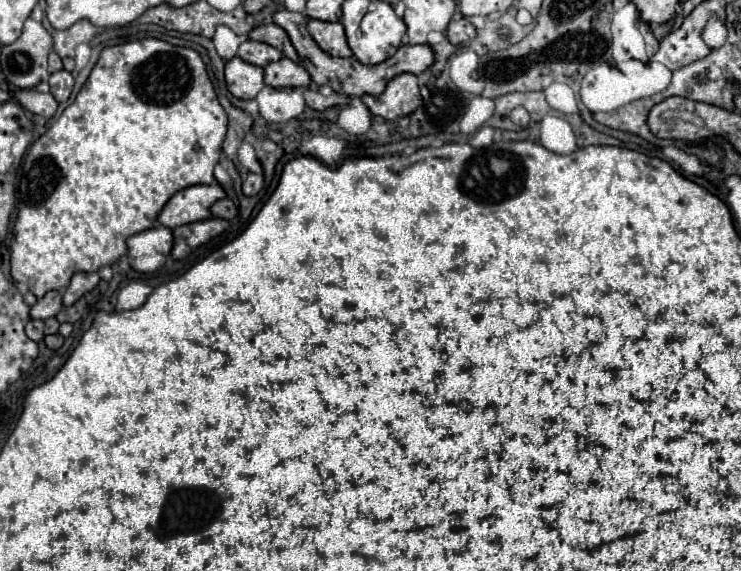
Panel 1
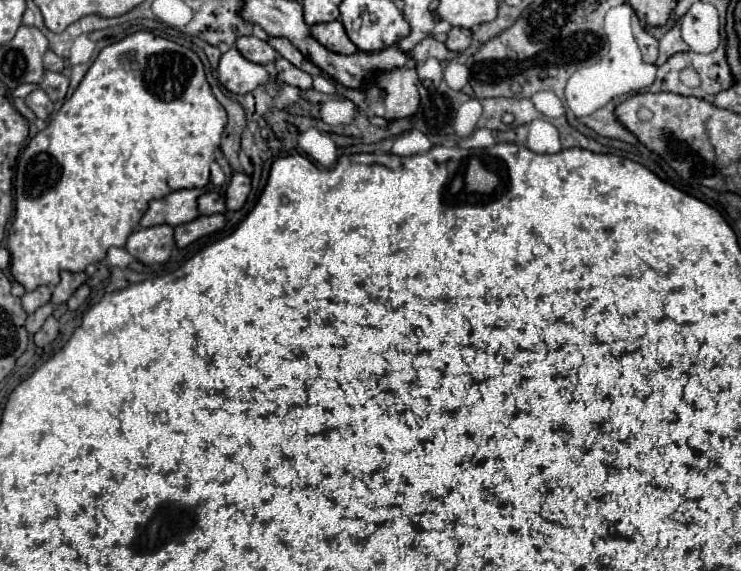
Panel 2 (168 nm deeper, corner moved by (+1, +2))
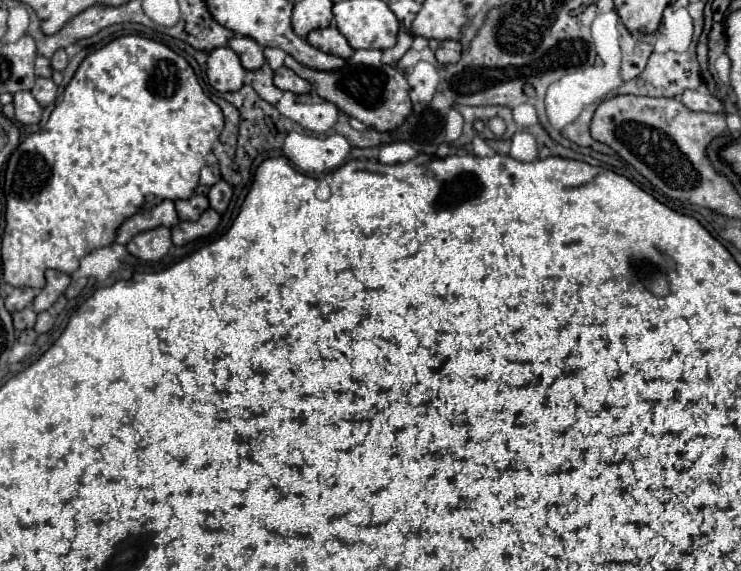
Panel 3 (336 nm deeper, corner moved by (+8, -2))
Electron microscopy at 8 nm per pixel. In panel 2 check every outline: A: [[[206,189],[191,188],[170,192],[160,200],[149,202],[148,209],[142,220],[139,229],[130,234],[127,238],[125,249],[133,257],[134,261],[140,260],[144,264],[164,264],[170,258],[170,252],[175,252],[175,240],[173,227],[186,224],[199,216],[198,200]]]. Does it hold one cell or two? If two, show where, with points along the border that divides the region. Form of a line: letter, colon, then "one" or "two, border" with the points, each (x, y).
A: two, border (139, 227), (161, 223), (167, 223), (172, 227)

